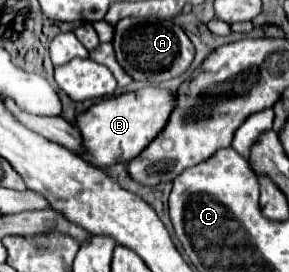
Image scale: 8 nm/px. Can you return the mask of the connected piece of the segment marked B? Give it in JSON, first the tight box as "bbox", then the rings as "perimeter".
{"bbox":[77,87,177,167],"perimeter":[[[141,87],[133,93],[121,93],[111,99],[103,99],[93,105],[89,111],[77,117],[77,129],[81,131],[85,149],[89,155],[83,155],[95,167],[109,167],[115,163],[127,163],[137,157],[169,121],[171,111],[175,109],[177,93],[159,87]]]}

